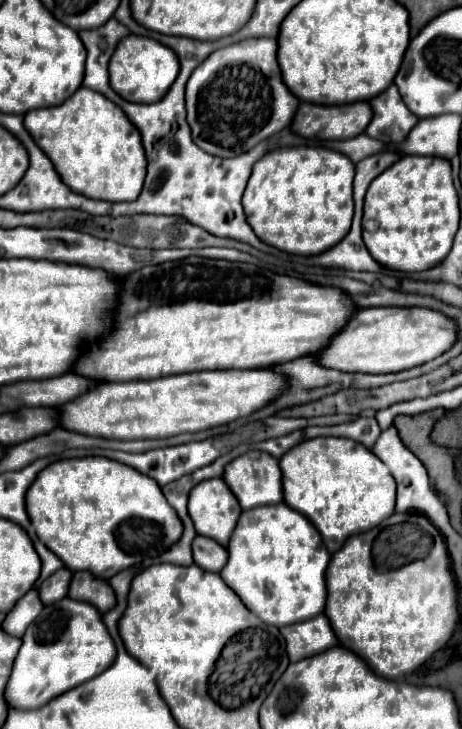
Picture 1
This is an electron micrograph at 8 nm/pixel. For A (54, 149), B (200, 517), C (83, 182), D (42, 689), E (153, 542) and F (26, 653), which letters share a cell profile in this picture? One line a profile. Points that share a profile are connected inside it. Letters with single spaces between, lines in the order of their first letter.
A C
B
D F
E

